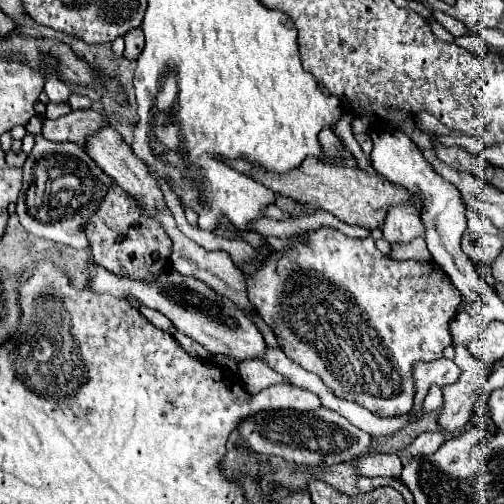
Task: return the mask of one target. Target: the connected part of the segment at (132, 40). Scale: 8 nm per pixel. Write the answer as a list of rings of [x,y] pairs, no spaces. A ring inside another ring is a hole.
[[[134,28],[130,30],[126,36],[124,36],[124,42],[126,42],[126,50],[124,50],[124,58],[128,60],[136,60],[144,48],[144,34],[140,28]]]

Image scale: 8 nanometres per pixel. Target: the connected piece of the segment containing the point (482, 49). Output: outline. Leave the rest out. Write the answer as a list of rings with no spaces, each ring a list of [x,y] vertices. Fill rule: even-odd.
[[[464,34],[464,36],[460,36],[460,38],[454,38],[454,44],[462,46],[462,48],[466,48],[466,50],[472,50],[472,52],[476,52],[476,54],[486,54],[486,52],[488,52],[486,42],[484,42],[480,36],[476,36],[476,34]]]

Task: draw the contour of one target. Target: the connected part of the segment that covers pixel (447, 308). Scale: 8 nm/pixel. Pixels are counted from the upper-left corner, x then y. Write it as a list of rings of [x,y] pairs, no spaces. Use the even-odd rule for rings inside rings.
[[[320,228],[302,238],[302,244],[276,252],[252,274],[250,302],[274,330],[282,352],[318,374],[336,396],[358,402],[376,416],[408,414],[416,394],[414,364],[442,358],[442,350],[452,346],[450,320],[460,308],[460,292],[434,262],[390,260],[378,252],[370,236],[348,238],[334,228]]]

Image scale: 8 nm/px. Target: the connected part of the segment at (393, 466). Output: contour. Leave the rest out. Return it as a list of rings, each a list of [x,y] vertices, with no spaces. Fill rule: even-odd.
[[[372,454],[362,458],[360,470],[364,476],[384,476],[398,478],[402,472],[402,462],[394,454]]]

